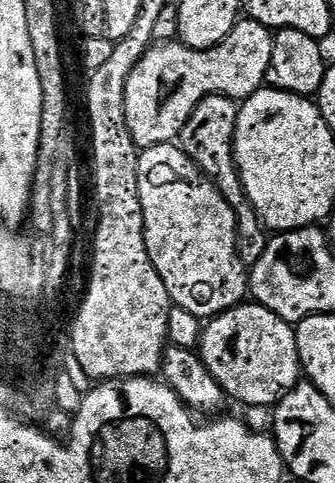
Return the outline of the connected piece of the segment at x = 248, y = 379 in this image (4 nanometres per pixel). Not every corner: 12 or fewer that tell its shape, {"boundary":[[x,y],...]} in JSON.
{"boundary":[[258,304],[210,319],[197,353],[228,399],[300,382],[295,326]]}

